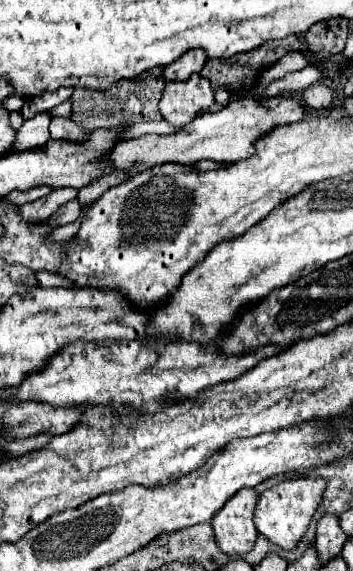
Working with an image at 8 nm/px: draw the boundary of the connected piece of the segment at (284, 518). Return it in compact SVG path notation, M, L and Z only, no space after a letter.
M292 477L274 485L272 489L266 489L258 497L258 503L254 509L254 523L260 535L264 535L266 539L270 539L274 545L282 549L294 549L300 537L304 535L304 531L308 529L316 507L322 501L324 487L326 483L322 477Z

